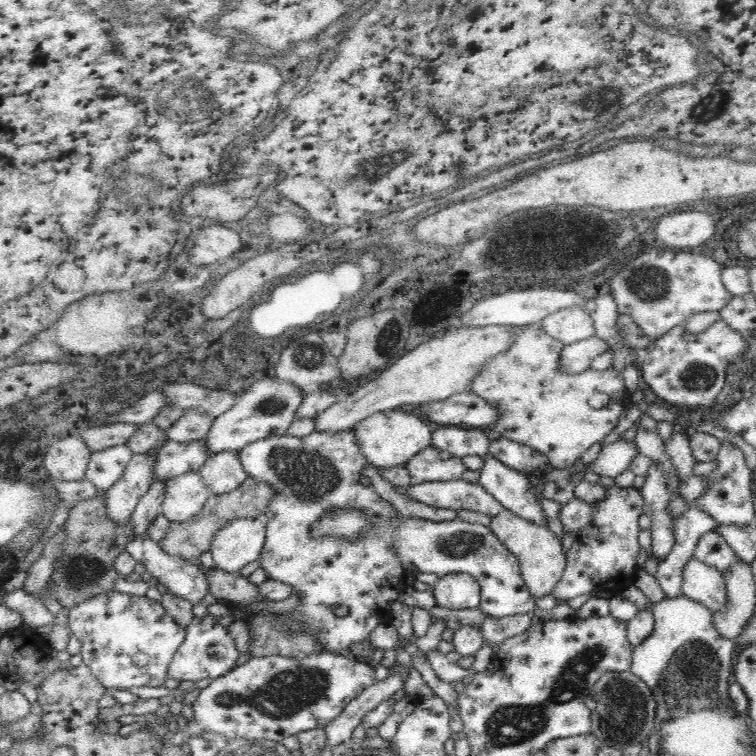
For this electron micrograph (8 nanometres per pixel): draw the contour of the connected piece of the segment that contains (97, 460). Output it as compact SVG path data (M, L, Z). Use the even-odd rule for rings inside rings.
M126 444L93 452L87 466L85 478L94 483L98 490L112 488L124 474L133 452Z

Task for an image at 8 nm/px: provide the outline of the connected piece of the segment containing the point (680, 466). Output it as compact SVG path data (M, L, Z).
M675 429L673 435L665 440L665 449L679 480L682 482L688 480L692 468L698 463L692 454L690 432Z

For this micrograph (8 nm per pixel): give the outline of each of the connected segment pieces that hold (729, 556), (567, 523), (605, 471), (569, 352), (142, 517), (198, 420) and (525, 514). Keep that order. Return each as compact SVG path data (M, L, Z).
M715 530L706 532L698 540L693 556L708 566L716 567L721 573L740 560L734 549Z
M576 497L561 506L559 519L564 529L564 537L561 540L566 556L571 544L574 543L576 534L590 524L592 517L593 513L590 503Z
M620 439L602 447L599 455L586 471L591 469L600 476L610 476L614 479L628 469L629 464L634 462L638 456L640 452L634 440Z
M596 335L572 344L564 345L561 350L558 367L564 373L578 374L591 370L590 363L594 358L608 351L608 343Z
M154 481L148 490L140 498L134 512L131 514L132 533L136 536L147 536L147 528L151 522L161 513L162 503L165 497L166 483Z
M185 409L185 413L170 428L166 430L167 440L176 442L195 441L204 438L209 433L215 418L198 409Z
M486 453L480 471L479 483L501 505L530 523L547 526L545 513L540 505L539 488L532 486L526 473L508 468L500 460Z

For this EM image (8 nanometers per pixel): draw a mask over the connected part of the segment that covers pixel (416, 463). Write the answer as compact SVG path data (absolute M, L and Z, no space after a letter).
M427 446L406 464L412 485L421 482L458 480L468 470L460 457L434 446Z

